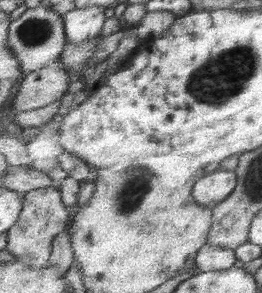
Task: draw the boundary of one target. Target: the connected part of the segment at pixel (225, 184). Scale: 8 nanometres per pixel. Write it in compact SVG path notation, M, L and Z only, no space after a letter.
M219 167L201 177L203 181L195 187L195 199L205 207L216 208L226 201L237 189L239 179L237 171L223 171Z

